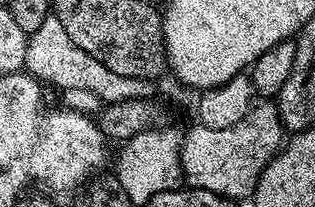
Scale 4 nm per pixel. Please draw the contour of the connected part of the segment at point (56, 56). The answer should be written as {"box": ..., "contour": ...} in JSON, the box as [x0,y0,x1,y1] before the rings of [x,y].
{"box":[25,16,149,103],"contour":[[[49,16],[36,27],[34,33],[29,34],[26,43],[26,67],[25,72],[31,77],[38,78],[41,82],[51,81],[54,85],[59,85],[66,91],[77,91],[79,94],[91,93],[98,97],[102,103],[126,101],[134,98],[149,98],[149,80],[140,77],[125,77],[116,75],[116,71],[108,71],[104,63],[92,59],[88,51],[80,51],[72,39],[68,39],[68,31],[60,24],[60,19]]]}

